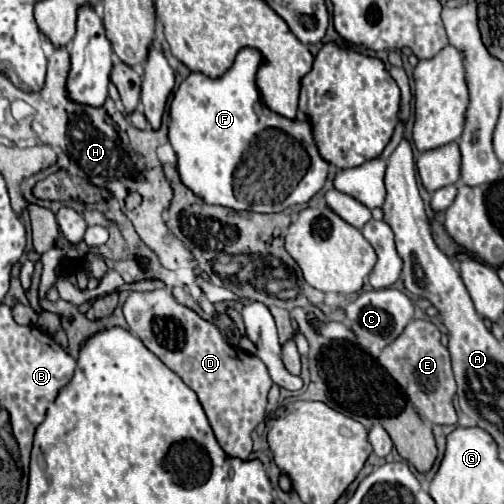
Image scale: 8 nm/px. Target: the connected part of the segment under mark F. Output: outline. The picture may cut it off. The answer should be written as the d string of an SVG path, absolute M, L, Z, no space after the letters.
M254 48L238 52L234 66L220 78L212 80L200 72L192 72L174 92L170 102L168 138L178 156L176 168L182 184L192 190L206 204L226 206L232 210L250 212L282 212L294 204L306 204L322 186L328 176L328 164L320 160L312 140L308 120L288 120L266 108L256 88L256 68L262 56Z

